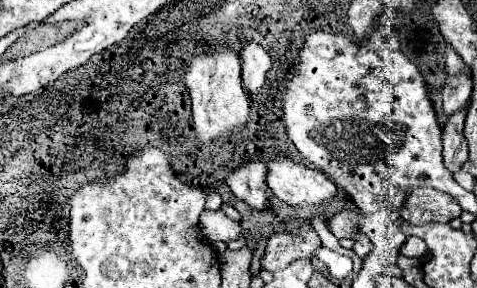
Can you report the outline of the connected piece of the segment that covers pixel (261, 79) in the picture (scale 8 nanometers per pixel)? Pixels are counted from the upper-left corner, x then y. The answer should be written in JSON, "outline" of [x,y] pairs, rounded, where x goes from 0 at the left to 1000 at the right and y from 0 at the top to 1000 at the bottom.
{"outline":[[[514,142],[505,156],[505,267],[509,267],[509,302],[522,323],[543,323],[551,288],[556,288],[556,260],[568,240],[568,198],[560,191],[560,177],[530,149],[530,142]]]}

